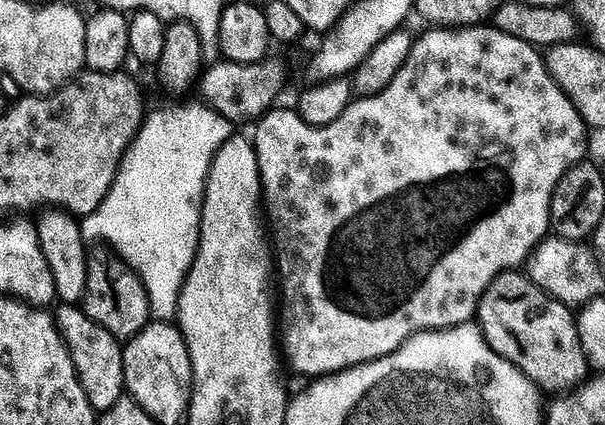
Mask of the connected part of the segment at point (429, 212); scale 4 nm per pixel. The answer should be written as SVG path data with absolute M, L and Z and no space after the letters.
M479 24L476 26L467 26L465 28L430 28L427 34L415 41L412 52L400 68L396 80L384 88L374 98L358 98L351 101L349 108L336 120L327 126L310 126L301 116L298 115L297 109L281 110L275 108L270 113L264 115L257 123L258 131L252 134L252 141L256 148L256 156L260 164L260 176L262 177L262 201L264 203L264 214L268 219L268 230L272 235L272 253L276 259L276 278L282 281L282 298L280 294L280 346L284 351L284 358L290 361L290 366L294 369L293 373L298 376L305 376L310 380L317 380L323 376L339 374L341 370L351 370L353 366L362 366L365 362L375 362L378 358L388 356L396 352L409 338L416 334L422 333L423 330L450 330L454 326L467 325L477 315L478 304L482 301L486 290L496 281L500 275L507 272L514 272L519 269L518 266L527 261L530 255L534 253L534 247L551 233L550 225L550 205L554 199L556 188L564 175L578 165L587 157L586 154L586 133L588 127L583 120L582 114L572 104L558 81L551 76L550 69L546 66L546 59L540 53L539 47L530 46L522 38L512 36L508 32L499 30L493 24Z

